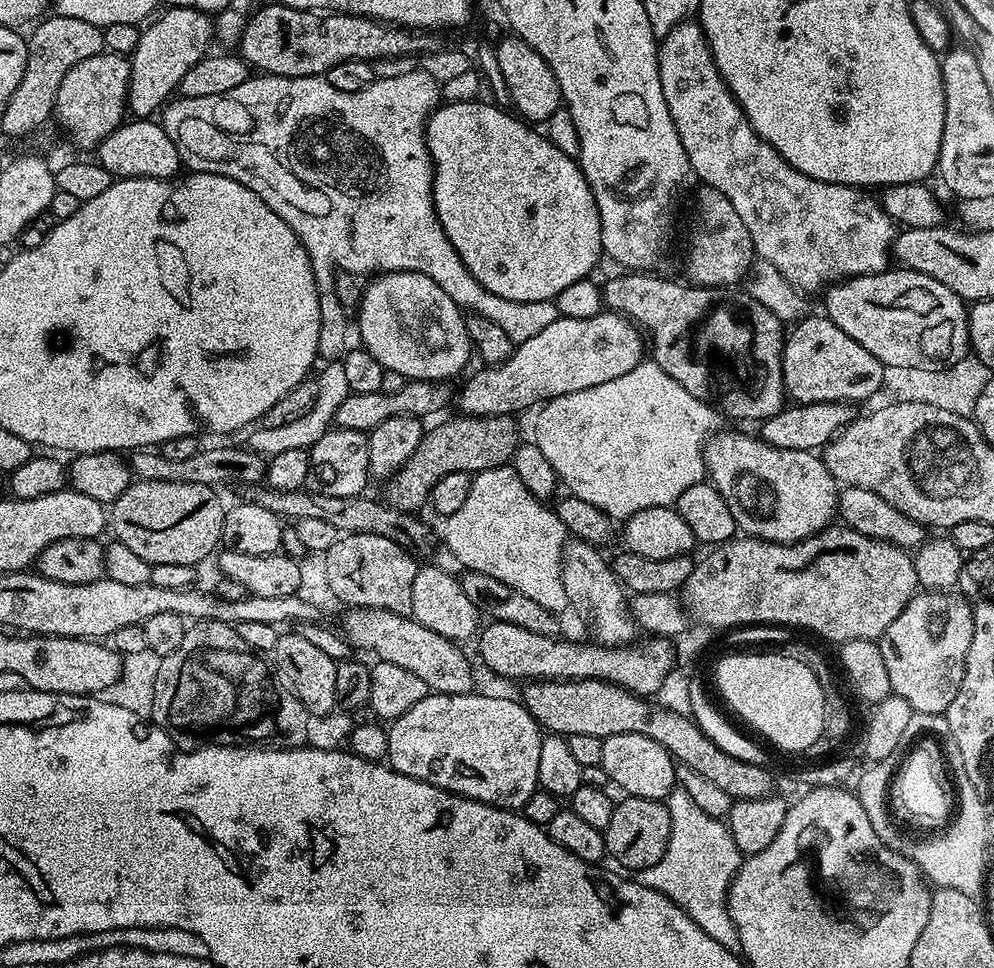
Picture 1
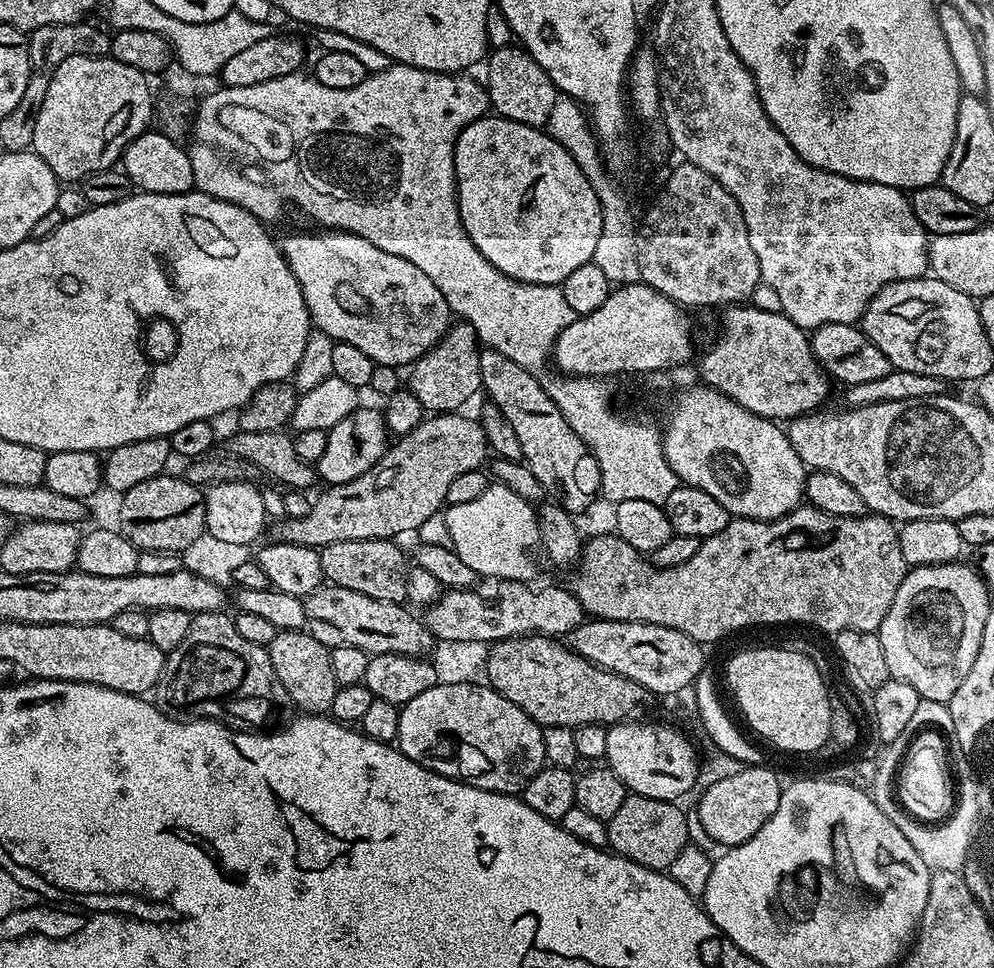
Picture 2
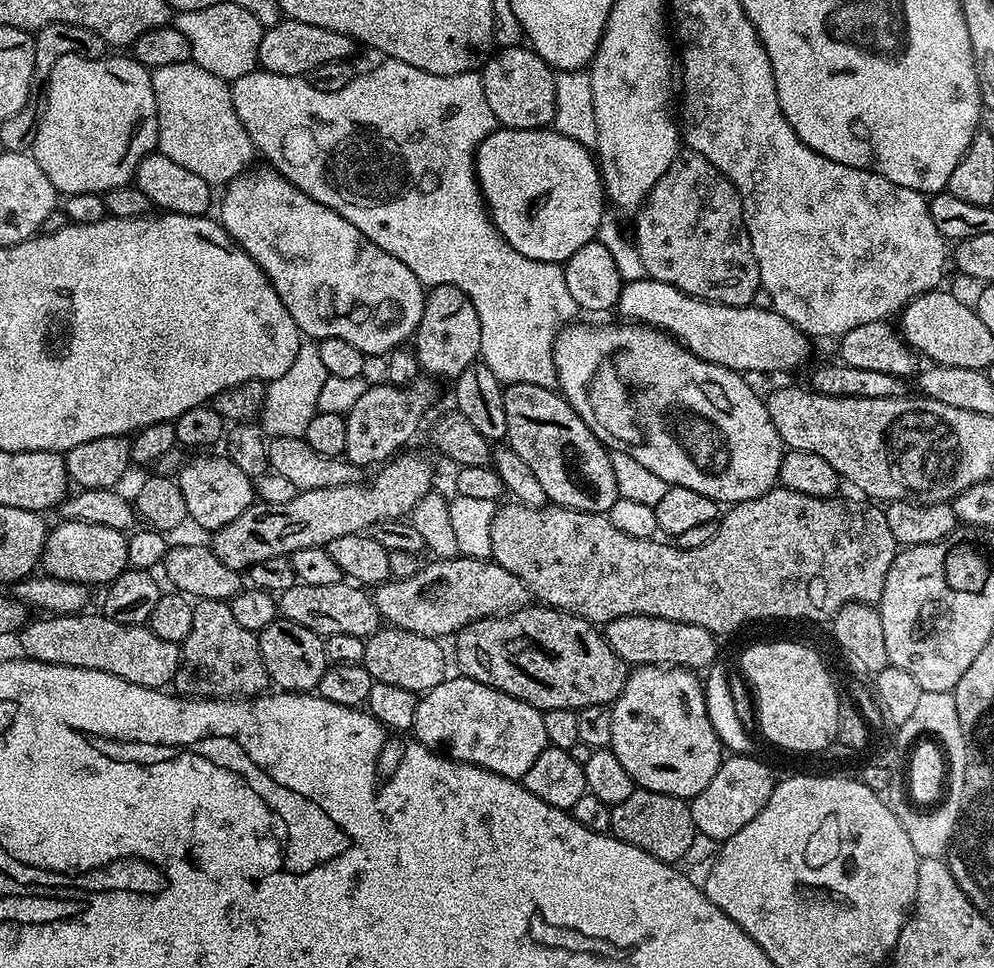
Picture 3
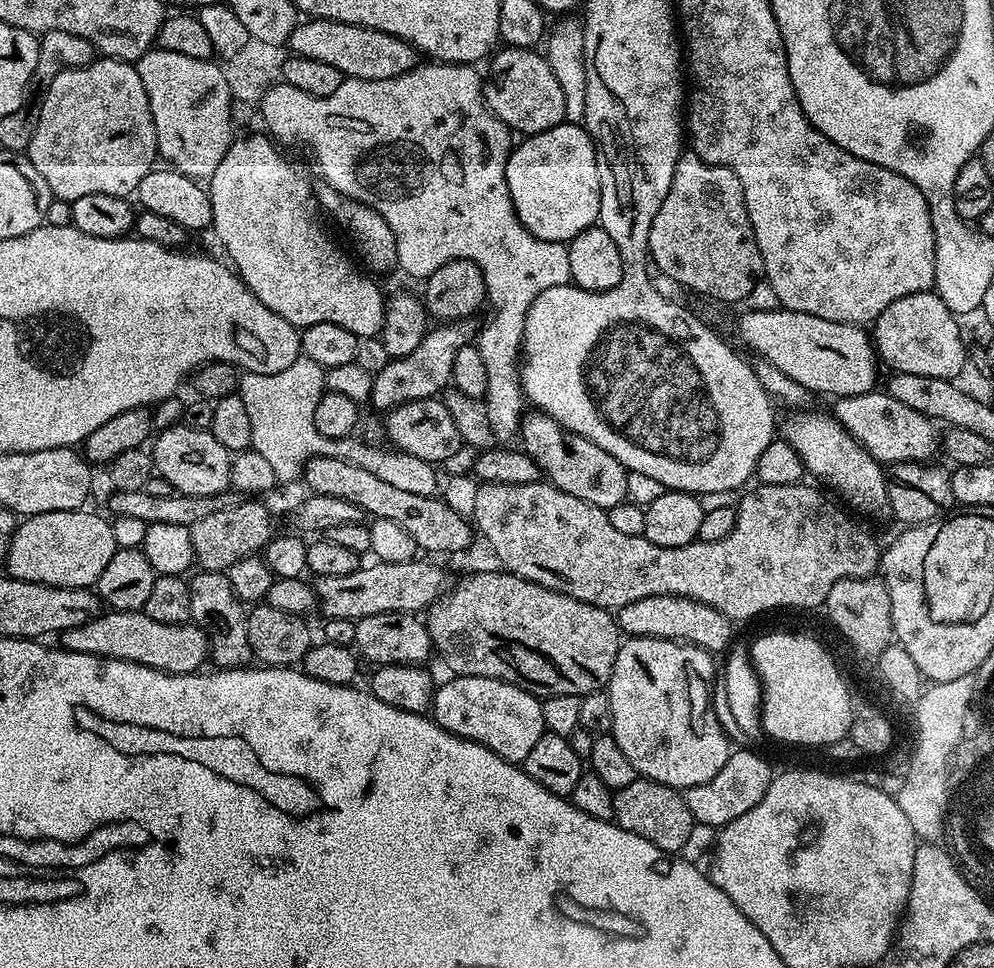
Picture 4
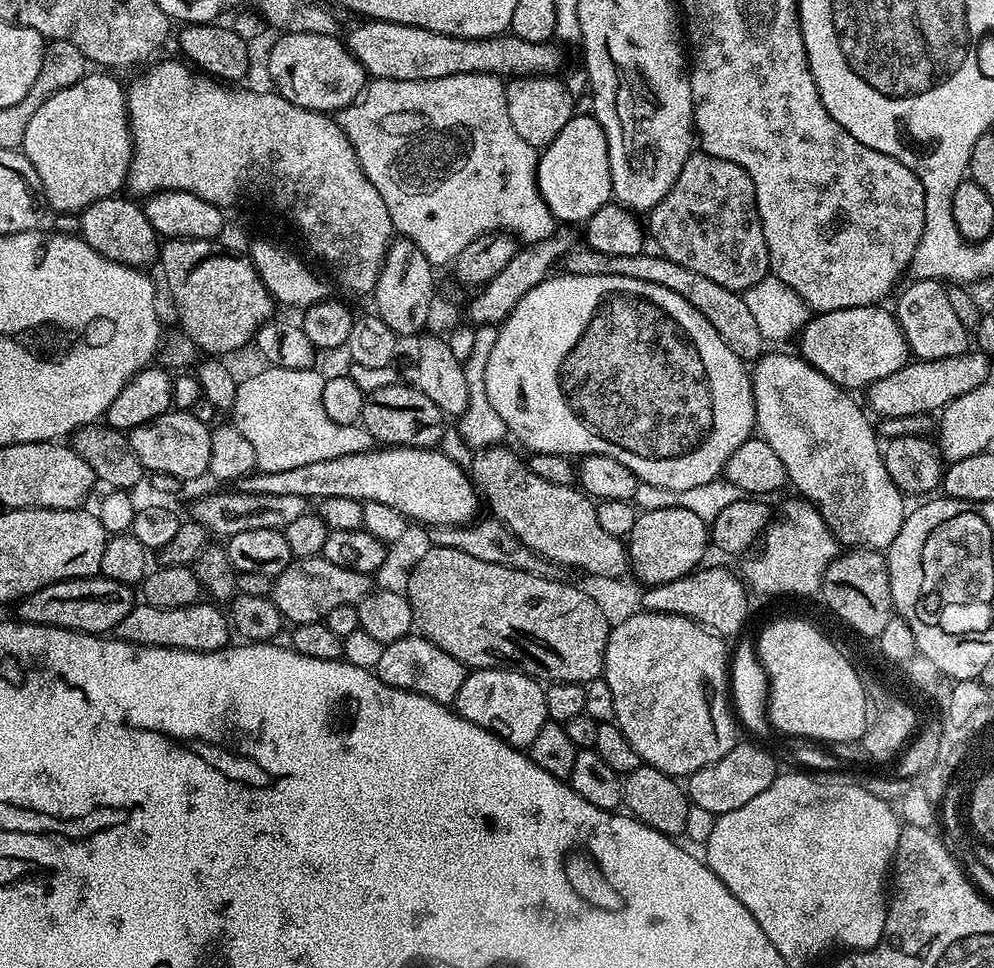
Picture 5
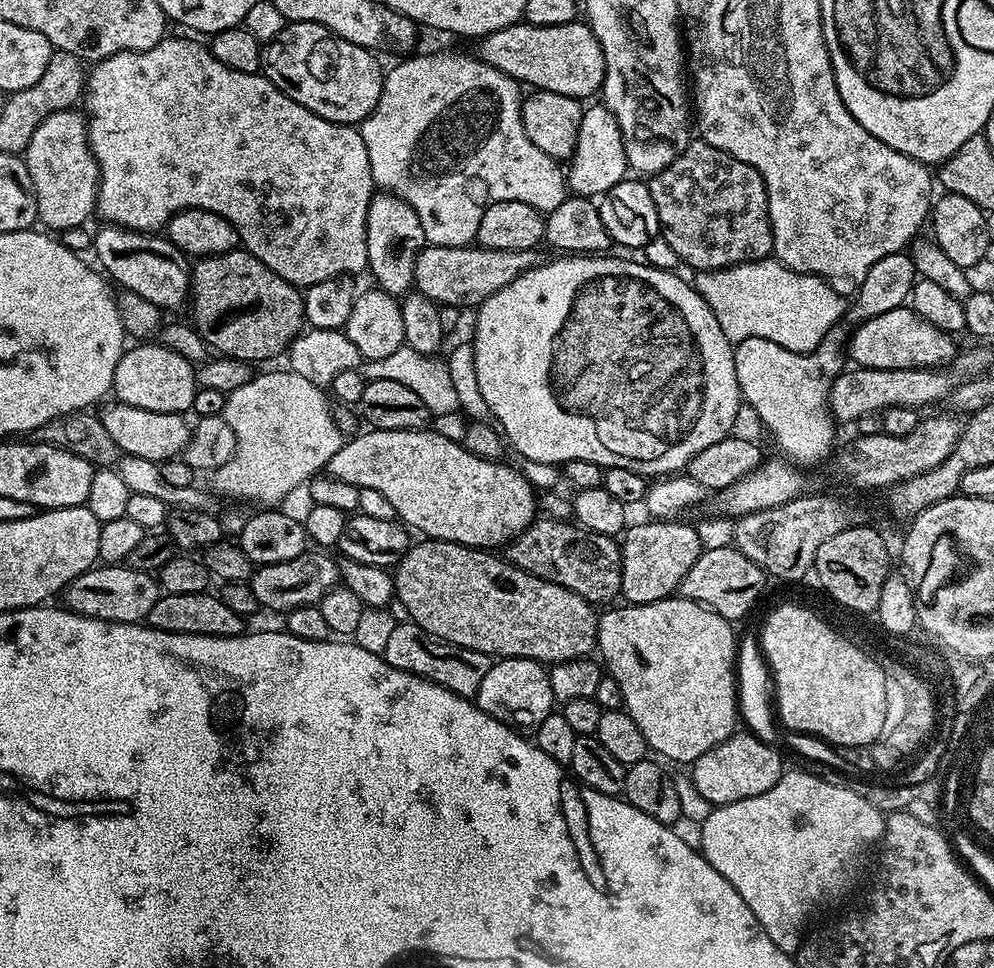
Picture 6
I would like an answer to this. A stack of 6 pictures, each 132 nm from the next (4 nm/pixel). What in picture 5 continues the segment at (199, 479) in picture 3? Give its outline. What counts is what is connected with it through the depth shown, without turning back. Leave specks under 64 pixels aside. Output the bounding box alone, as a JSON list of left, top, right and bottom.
[127,410,212,482]

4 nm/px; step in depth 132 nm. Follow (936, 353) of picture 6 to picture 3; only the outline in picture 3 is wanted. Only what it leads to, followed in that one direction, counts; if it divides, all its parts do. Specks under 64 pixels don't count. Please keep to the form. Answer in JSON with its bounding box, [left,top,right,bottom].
[618,278,810,374]

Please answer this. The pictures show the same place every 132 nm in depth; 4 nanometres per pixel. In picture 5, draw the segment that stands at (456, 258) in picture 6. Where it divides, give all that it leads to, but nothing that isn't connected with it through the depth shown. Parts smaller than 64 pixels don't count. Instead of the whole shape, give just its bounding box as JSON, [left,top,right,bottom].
[562,246,766,362]

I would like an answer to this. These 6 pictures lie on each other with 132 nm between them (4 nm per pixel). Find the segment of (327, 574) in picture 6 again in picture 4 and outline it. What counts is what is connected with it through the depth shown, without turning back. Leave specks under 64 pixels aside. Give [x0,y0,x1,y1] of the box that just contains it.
[314,558,449,620]

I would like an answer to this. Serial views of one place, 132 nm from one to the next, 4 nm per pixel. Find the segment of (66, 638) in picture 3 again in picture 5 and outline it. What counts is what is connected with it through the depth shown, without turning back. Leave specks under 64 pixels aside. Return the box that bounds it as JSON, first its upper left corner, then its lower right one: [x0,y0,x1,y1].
[114,602,230,652]

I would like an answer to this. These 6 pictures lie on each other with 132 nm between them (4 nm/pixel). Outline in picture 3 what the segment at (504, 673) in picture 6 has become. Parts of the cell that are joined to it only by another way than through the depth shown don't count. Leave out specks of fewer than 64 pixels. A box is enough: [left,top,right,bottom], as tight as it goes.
[411,676,549,781]

